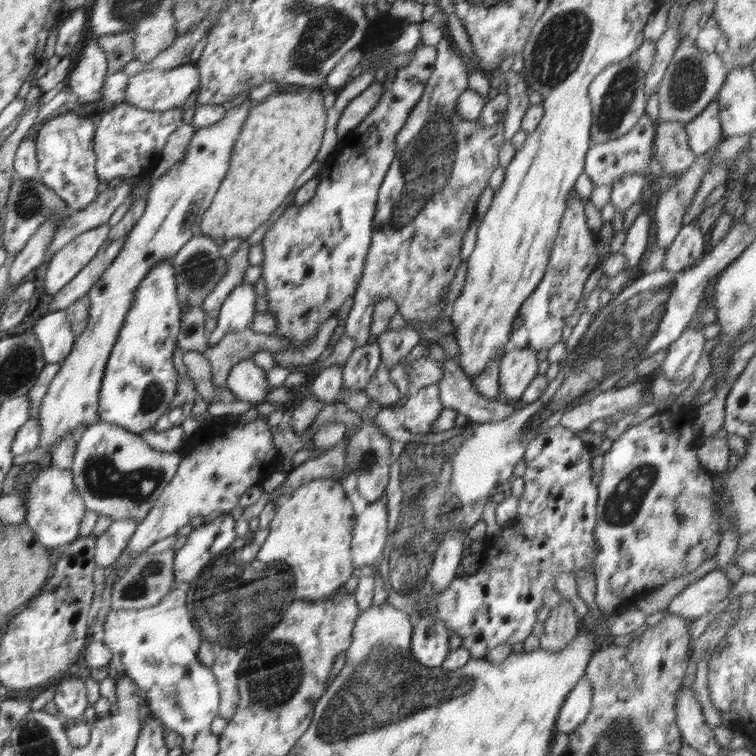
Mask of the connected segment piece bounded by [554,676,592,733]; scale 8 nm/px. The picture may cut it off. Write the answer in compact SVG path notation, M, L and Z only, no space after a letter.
M587 676L580 678L560 707L554 729L571 733L585 718L591 707L592 691Z

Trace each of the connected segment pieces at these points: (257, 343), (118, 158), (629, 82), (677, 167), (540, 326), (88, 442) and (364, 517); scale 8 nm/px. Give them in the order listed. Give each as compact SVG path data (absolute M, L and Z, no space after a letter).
M252 329L229 332L214 346L208 346L203 355L211 364L213 386L225 388L230 369L238 362L252 358L261 350L280 352L291 348L289 338L274 333L257 333Z
M126 102L118 103L106 112L95 130L95 169L99 182L109 182L114 178L122 181L132 181L134 178L136 182L152 175L156 164L160 162L168 137L183 122L183 113L182 106L164 111L144 111Z
M636 51L621 62L604 68L590 84L588 96L591 102L591 142L589 147L600 145L624 134L645 114L645 73L636 64Z
M660 121L656 123L655 136L653 156L666 174L680 176L694 164L696 157L690 151L684 124Z
M574 189L569 193L567 209L563 212L546 272L540 280L540 284L536 286L536 290L522 303L515 316L506 343L506 353L512 349L526 347L536 351L549 350L562 340L562 328L566 326L569 316L576 310L576 304L581 299L582 291L590 274L597 270L598 234L592 234L588 228L584 214L585 201L577 196Z
M94 422L76 445L71 471L87 511L108 515L113 522L134 519L141 523L174 478L182 457L178 450L150 448L142 437L117 424Z
M383 497L357 516L350 546L354 568L368 569L382 555L388 536L387 515Z

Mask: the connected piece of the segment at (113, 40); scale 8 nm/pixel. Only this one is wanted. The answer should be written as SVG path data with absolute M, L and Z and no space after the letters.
M130 32L100 35L98 47L106 54L108 75L122 71L130 60L135 59L132 41L134 41L134 36Z

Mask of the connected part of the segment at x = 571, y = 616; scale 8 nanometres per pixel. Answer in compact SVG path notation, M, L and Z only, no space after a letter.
M562 597L560 604L551 610L548 620L544 622L544 634L539 638L539 647L550 653L562 650L578 634L579 622L574 605Z

